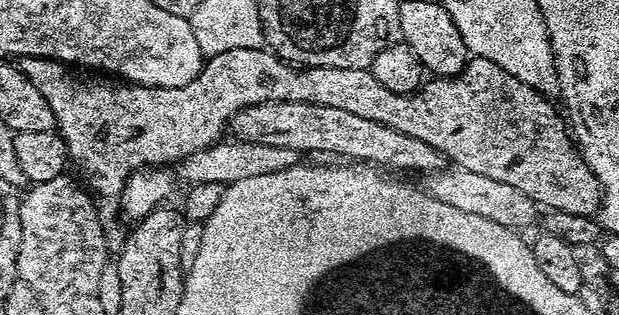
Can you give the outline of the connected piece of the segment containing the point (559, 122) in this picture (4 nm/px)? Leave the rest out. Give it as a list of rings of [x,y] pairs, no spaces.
[[[237,47],[211,54],[203,62],[198,79],[188,81],[188,85],[183,87],[122,85],[122,88],[118,88],[109,87],[106,83],[85,83],[80,76],[70,72],[73,70],[67,64],[59,63],[56,59],[37,59],[35,55],[21,56],[16,65],[28,77],[28,81],[32,81],[36,89],[40,89],[40,97],[48,101],[54,114],[56,130],[66,143],[66,154],[73,162],[74,159],[78,162],[78,167],[86,178],[85,186],[96,200],[98,220],[102,222],[106,238],[106,249],[114,257],[122,251],[128,234],[128,227],[125,227],[127,224],[120,218],[119,211],[122,190],[130,175],[146,168],[158,169],[163,165],[174,165],[170,163],[181,164],[192,153],[203,151],[219,142],[227,130],[230,118],[240,109],[276,99],[332,105],[332,109],[348,109],[348,113],[368,117],[380,125],[386,125],[388,129],[424,141],[432,149],[445,155],[453,166],[463,167],[472,173],[480,173],[480,177],[492,177],[492,181],[502,181],[504,185],[520,189],[520,193],[551,211],[594,217],[599,214],[602,206],[602,187],[592,169],[582,159],[582,152],[578,150],[559,108],[554,108],[549,98],[524,85],[524,81],[516,81],[512,73],[504,73],[500,65],[487,59],[471,58],[456,75],[427,78],[418,90],[411,91],[408,95],[384,89],[384,85],[370,76],[369,70],[297,67],[262,47]]]

